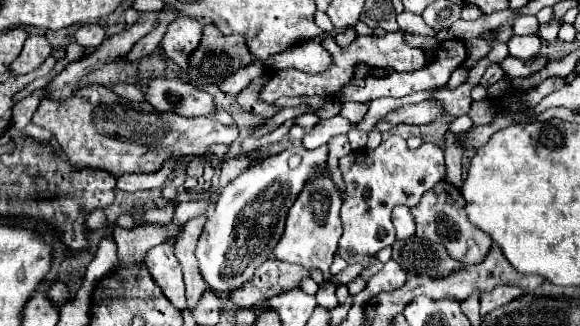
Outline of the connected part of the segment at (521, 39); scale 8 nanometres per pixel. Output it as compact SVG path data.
M537 35L514 36L508 42L508 50L512 56L520 60L529 60L536 57L541 49L541 39Z

